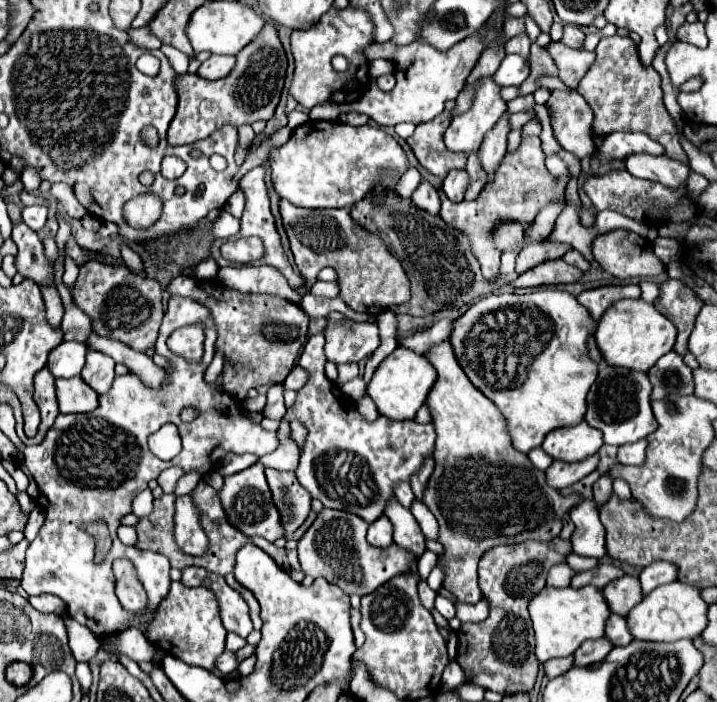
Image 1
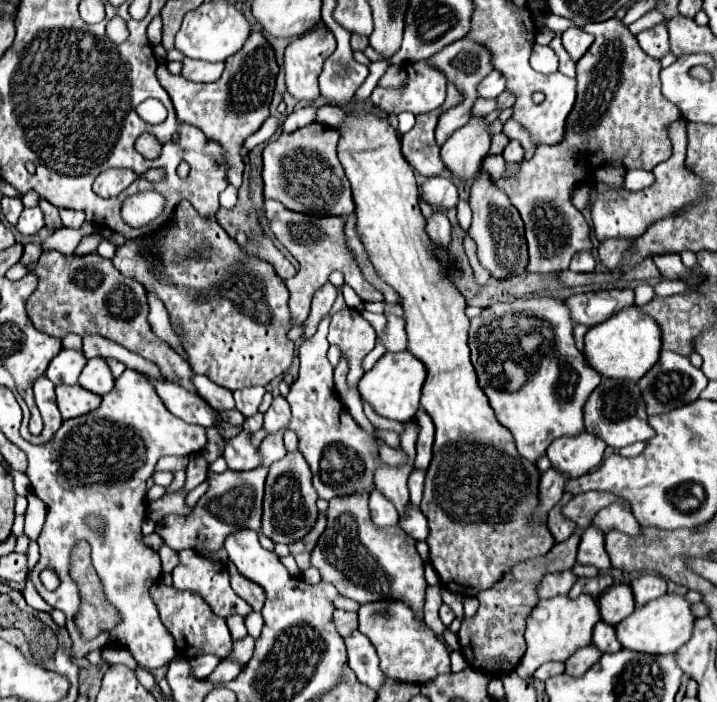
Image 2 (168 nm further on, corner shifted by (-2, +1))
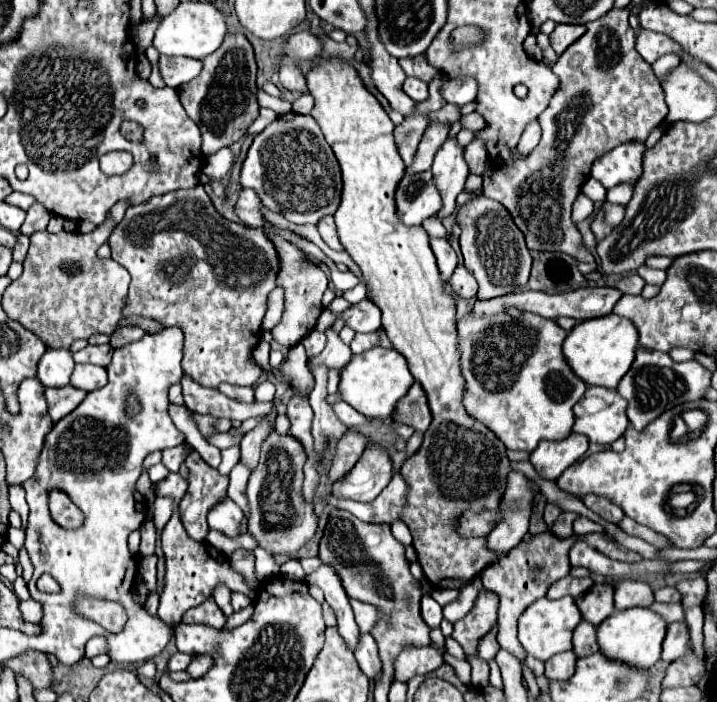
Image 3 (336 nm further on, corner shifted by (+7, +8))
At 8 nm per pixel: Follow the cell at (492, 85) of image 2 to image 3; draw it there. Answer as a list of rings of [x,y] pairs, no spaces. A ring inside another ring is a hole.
[[[460,78],[460,80],[446,80],[440,88],[442,98],[448,104],[456,104],[456,106],[464,106],[468,102],[476,100],[476,92],[478,92],[478,84],[472,78]]]

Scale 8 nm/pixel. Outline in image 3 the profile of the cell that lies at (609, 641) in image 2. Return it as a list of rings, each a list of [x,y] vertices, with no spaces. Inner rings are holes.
[[[580,622],[574,630],[574,636],[572,636],[572,652],[582,658],[582,656],[590,656],[594,652],[598,652],[598,644],[596,644],[596,628],[588,622]]]

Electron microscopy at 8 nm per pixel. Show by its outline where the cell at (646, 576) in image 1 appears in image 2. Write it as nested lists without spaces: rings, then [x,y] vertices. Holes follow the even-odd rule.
[[[641,575],[639,579],[631,581],[631,589],[637,605],[645,605],[667,593],[667,581],[659,575]]]

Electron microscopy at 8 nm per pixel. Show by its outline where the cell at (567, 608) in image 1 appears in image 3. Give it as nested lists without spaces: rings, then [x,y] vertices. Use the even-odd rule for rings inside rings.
[[[564,596],[560,600],[540,598],[522,612],[522,616],[518,620],[518,640],[528,656],[534,656],[534,658],[546,662],[550,656],[554,656],[558,652],[572,650],[572,632],[580,624],[580,620],[582,620],[582,616],[574,604],[574,598],[570,598],[570,596]]]

